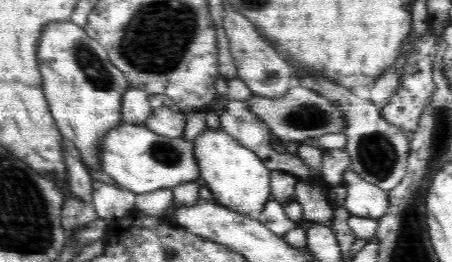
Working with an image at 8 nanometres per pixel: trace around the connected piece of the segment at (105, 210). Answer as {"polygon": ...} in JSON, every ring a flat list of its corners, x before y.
{"polygon":[[93,180,91,204,99,218,119,219,135,211,136,194,131,190]]}

